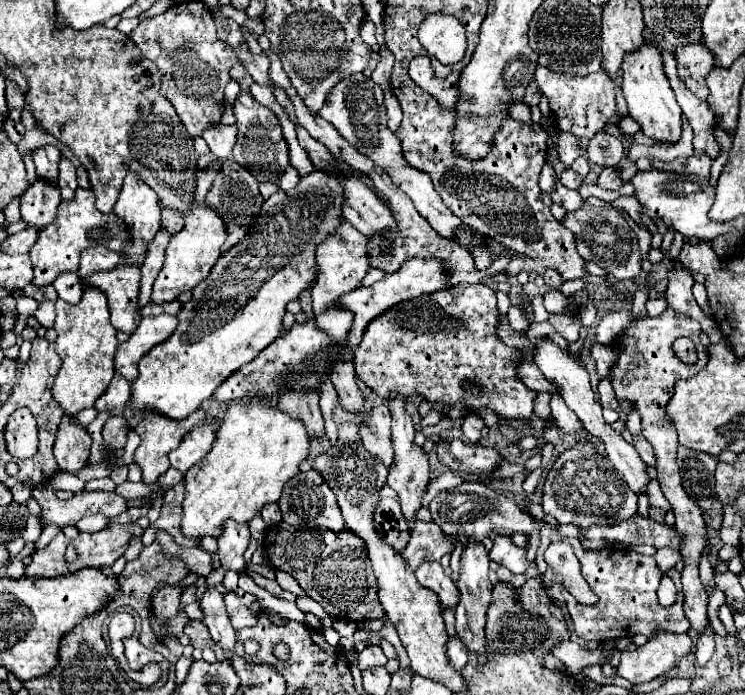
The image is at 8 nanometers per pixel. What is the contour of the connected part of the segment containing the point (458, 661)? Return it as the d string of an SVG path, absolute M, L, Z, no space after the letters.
M454 637L448 641L448 657L450 657L450 663L459 671L468 663L468 651L460 643L460 637Z

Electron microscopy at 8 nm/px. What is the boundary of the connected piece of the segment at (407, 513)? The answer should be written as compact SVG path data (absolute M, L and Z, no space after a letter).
M388 397L386 407L390 409L392 415L392 437L394 437L394 467L388 473L388 485L398 493L400 499L400 509L404 511L404 517L408 525L416 521L416 513L422 507L422 497L426 493L426 487L430 483L430 473L428 473L428 453L422 451L422 447L414 445L414 423L412 417L406 411L406 401L404 397Z

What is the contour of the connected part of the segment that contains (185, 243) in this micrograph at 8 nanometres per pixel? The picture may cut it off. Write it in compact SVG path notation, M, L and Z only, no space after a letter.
M200 205L194 207L190 213L186 213L184 229L176 233L166 247L166 261L154 281L152 301L154 303L174 301L178 299L178 295L192 291L200 281L204 281L204 277L208 277L212 265L220 257L220 247L224 241L226 241L226 229L216 211L208 209L206 205Z

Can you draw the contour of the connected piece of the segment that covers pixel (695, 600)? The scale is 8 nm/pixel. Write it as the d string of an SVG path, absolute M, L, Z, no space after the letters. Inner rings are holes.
M666 309L662 315L658 317L644 317L644 319L634 319L630 323L630 327L620 333L612 345L618 347L620 355L616 359L616 363L610 367L610 383L614 387L616 399L620 403L622 409L628 409L628 385L630 387L630 399L632 399L632 407L638 409L640 417L642 417L642 435L652 443L654 451L656 451L656 471L658 471L658 481L660 487L666 495L666 499L670 501L674 515L676 515L676 529L682 537L682 561L684 561L684 569L682 569L682 587L684 587L684 613L690 619L692 629L696 629L696 633L700 635L708 623L706 617L706 605L708 605L708 595L706 589L700 583L698 577L698 565L700 565L700 555L706 547L706 523L702 517L700 507L688 497L688 493L682 487L682 479L680 479L680 467L676 463L676 447L678 447L678 439L676 439L676 429L672 427L668 413L666 413L666 405L672 397L672 389L676 385L678 379L684 377L692 377L696 375L700 369L704 369L704 365L708 363L708 351L706 347L700 343L700 323L692 321L690 317L680 317L674 309ZM678 337L690 337L694 339L696 347L698 347L698 361L694 365L684 365L672 351L672 341Z

